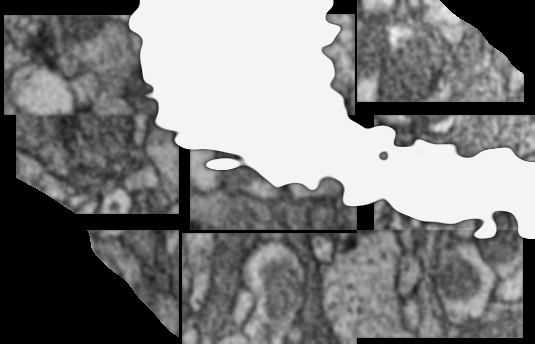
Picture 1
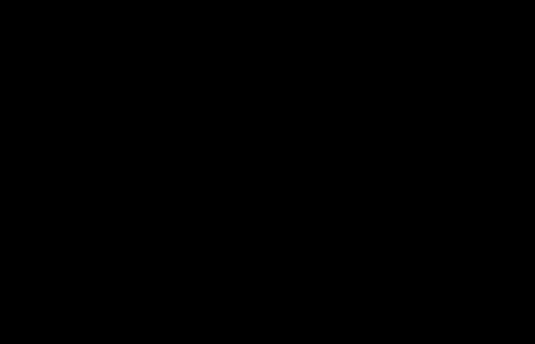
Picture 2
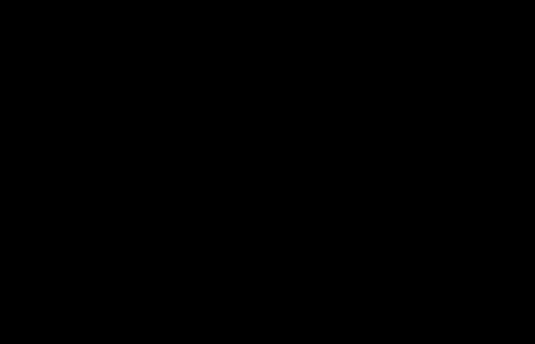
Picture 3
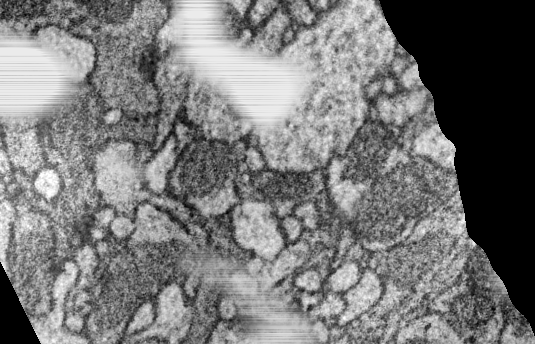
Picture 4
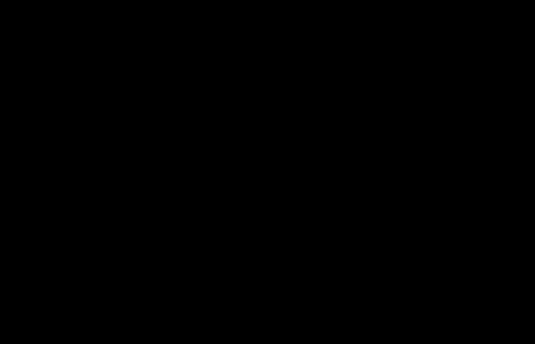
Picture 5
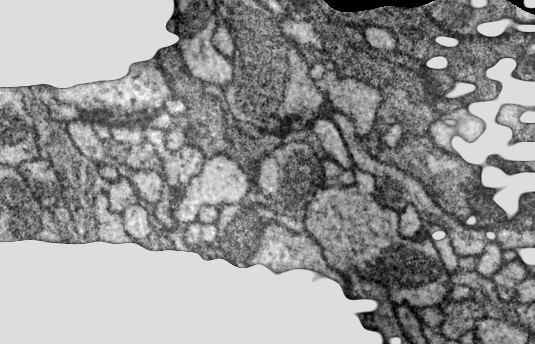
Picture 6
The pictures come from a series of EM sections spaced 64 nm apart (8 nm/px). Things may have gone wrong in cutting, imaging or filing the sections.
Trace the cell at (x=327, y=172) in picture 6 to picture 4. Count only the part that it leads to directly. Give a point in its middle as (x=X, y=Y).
(x=185, y=135)

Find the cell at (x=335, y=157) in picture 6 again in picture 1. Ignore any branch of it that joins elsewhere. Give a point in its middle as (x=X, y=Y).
(x=195, y=165)

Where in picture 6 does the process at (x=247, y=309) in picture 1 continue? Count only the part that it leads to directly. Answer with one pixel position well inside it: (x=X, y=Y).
(x=223, y=40)

